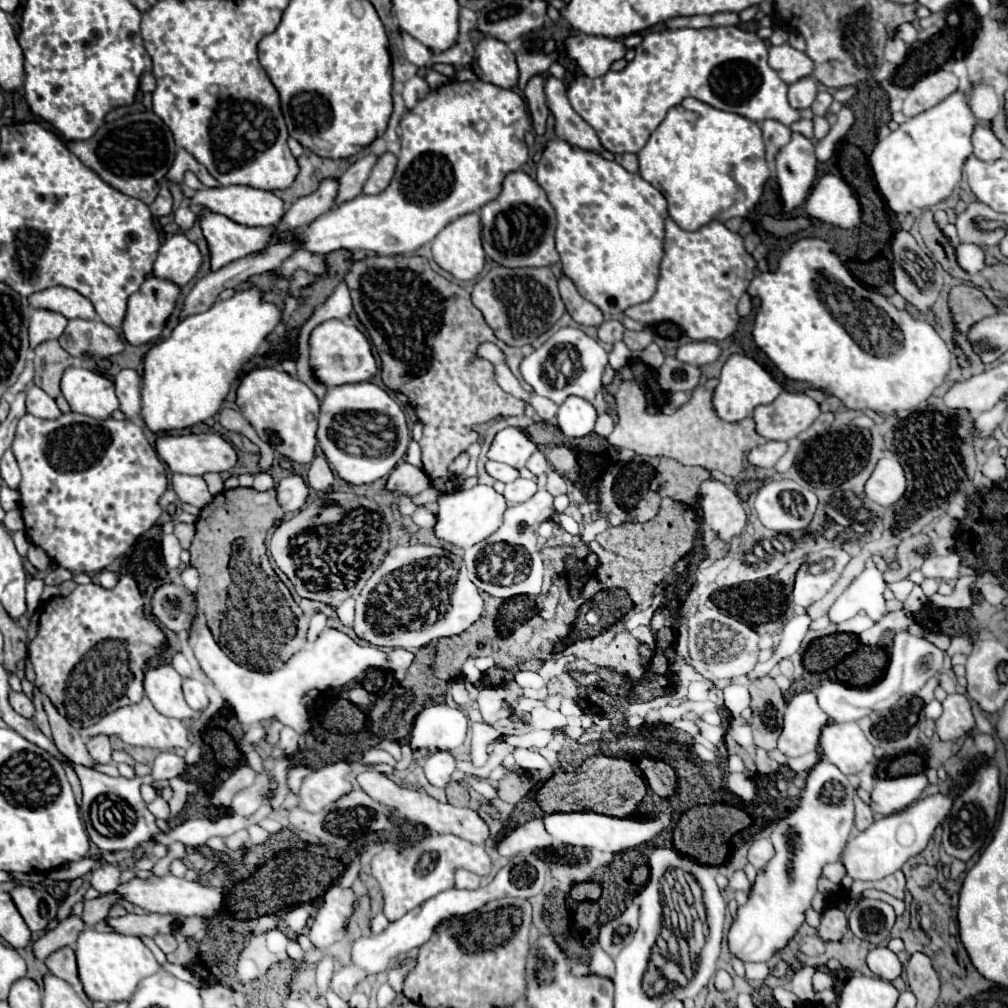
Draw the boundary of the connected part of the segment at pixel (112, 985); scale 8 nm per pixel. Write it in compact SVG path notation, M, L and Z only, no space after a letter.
M85 929L79 935L75 945L75 957L85 995L91 1001L105 1001L105 1003L127 1001L141 979L161 969L153 953L137 937L121 933L99 933L95 929Z

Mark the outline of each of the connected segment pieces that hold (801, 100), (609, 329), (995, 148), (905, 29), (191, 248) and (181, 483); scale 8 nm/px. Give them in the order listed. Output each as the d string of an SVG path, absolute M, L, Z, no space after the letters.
M811 77L799 79L799 81L795 81L795 83L789 85L789 93L787 93L789 105L793 109L807 109L815 101L817 91L819 91L819 85Z
M609 319L609 321L603 321L599 327L597 327L597 337L603 341L603 343L615 343L615 341L621 341L623 339L623 323L617 321L617 319Z
M975 125L971 143L973 143L973 155L983 161L995 161L1003 153L1003 143L995 137L995 133L989 127Z
M903 23L903 25L899 25L897 37L901 37L907 45L915 43L915 41L917 41L917 29L915 29L915 25L913 25L913 23Z
M177 233L167 239L153 263L153 275L159 279L169 279L177 287L187 285L201 269L201 253L195 243L185 235Z
M175 473L171 479L171 487L183 503L195 505L199 509L213 501L213 495L207 491L207 483L203 481L203 477L191 477L191 475Z

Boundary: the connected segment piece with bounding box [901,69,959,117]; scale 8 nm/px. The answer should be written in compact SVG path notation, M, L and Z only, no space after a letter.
M939 69L935 73L925 75L909 89L909 95L903 99L901 111L907 117L915 117L935 107L937 103L947 99L957 89L959 89L959 79L953 73Z

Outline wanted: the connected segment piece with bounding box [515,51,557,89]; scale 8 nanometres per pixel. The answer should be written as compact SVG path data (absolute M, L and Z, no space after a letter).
M517 51L515 53L517 57L517 65L519 65L519 87L523 89L529 81L531 75L535 73L545 73L549 69L549 65L553 61L557 61L557 51L551 53L551 55L543 55L543 53L525 53L525 51Z

